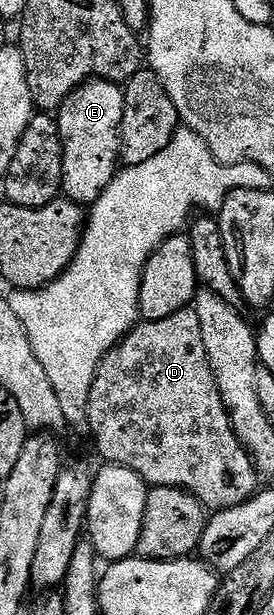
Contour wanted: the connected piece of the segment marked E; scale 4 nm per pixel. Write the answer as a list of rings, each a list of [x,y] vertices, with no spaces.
[[[87,81],[56,111],[56,128],[62,139],[64,171],[62,193],[65,200],[90,207],[104,195],[108,183],[120,171],[124,89],[112,81]]]

